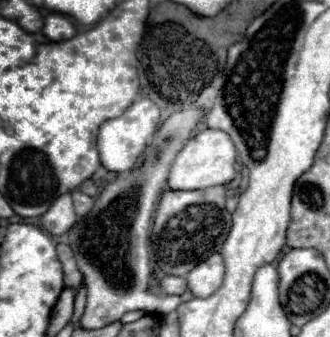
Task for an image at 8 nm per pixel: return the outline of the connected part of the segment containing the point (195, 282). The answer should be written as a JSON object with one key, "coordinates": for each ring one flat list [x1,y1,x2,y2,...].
{"coordinates":[[216,253,210,255,206,261,202,261,200,265,196,265,186,275,186,281,194,297,208,297,222,285,222,277,224,277,224,263,220,253]]}

